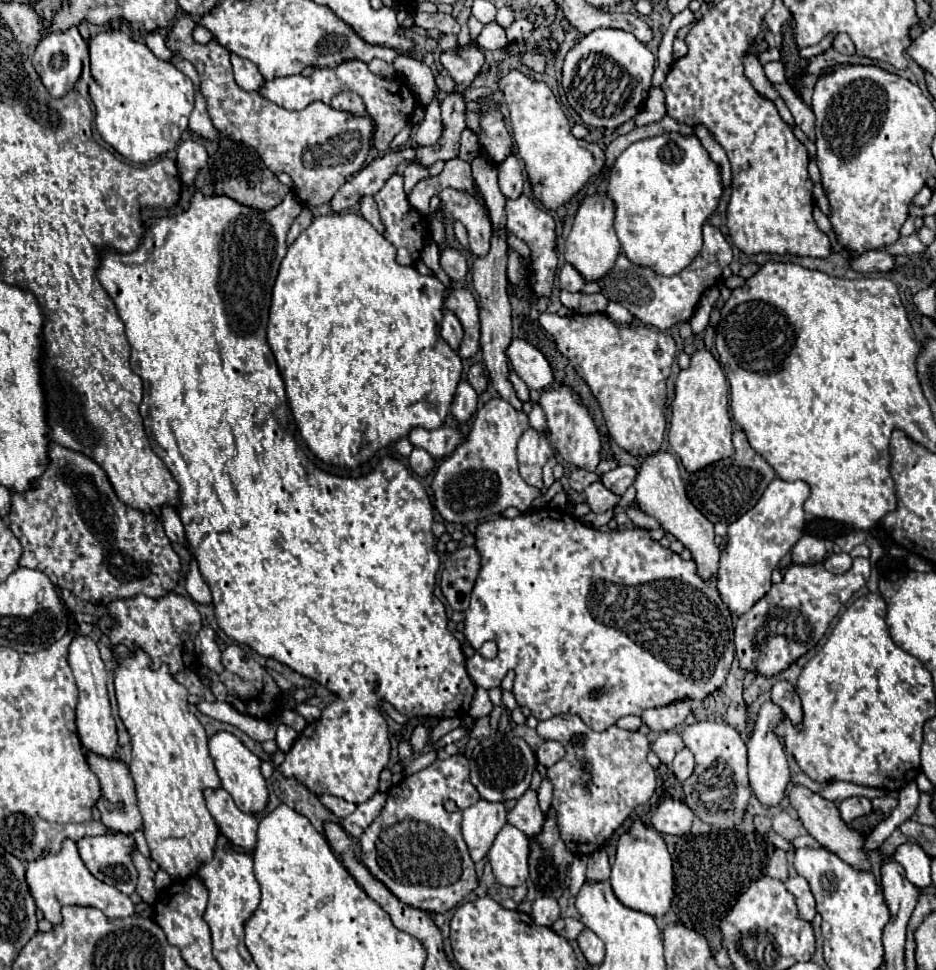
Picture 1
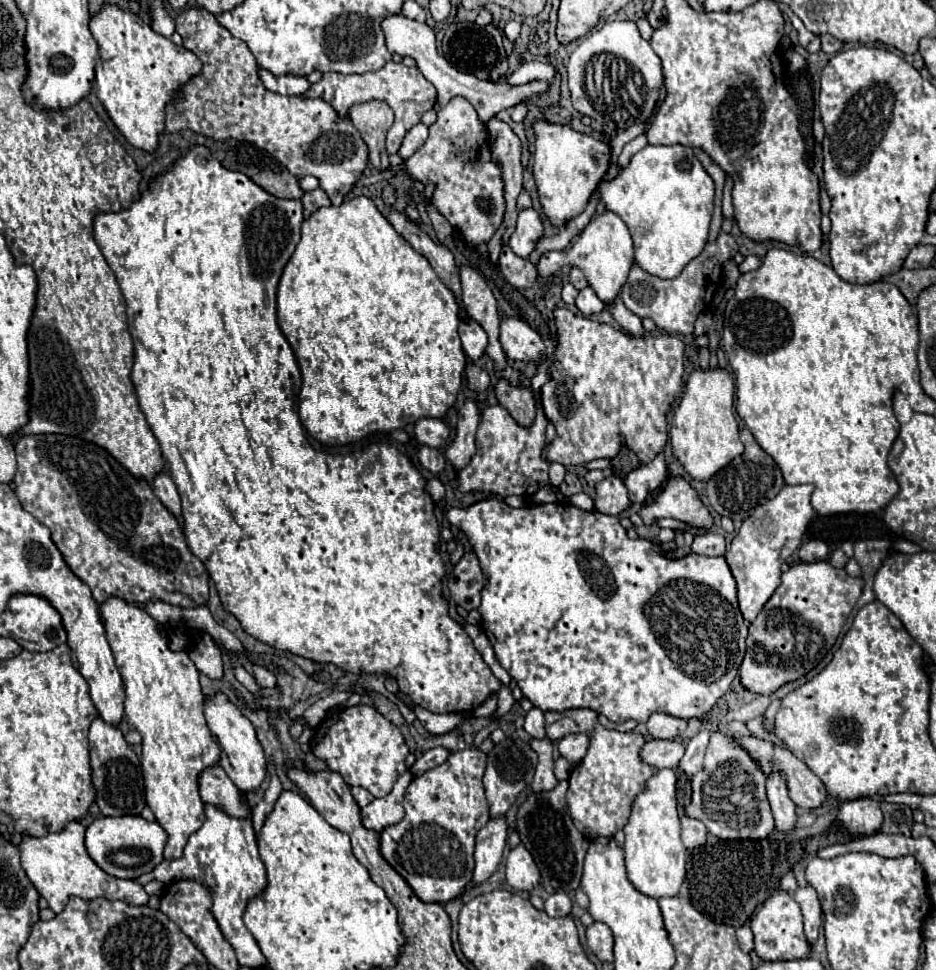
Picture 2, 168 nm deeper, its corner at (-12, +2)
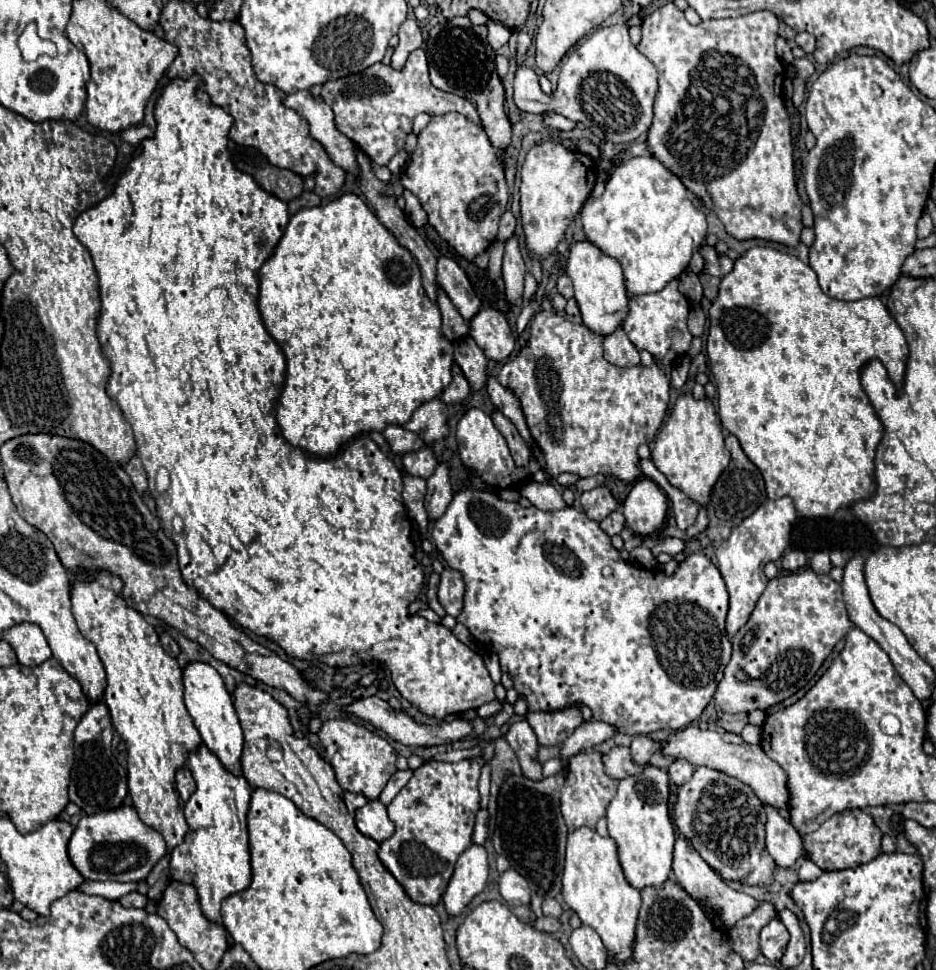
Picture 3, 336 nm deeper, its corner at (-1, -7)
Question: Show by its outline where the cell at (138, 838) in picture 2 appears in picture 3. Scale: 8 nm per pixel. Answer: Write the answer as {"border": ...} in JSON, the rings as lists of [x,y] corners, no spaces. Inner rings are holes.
{"border":[[[121,806],[119,810],[109,810],[103,814],[83,816],[69,840],[69,858],[87,880],[141,882],[147,878],[147,874],[163,854],[163,836],[151,826],[143,824],[135,808],[129,806]]]}

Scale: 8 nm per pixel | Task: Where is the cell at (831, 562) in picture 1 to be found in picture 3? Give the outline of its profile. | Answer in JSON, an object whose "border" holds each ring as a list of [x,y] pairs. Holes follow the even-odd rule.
{"border":[[[817,552],[817,554],[813,556],[813,560],[809,562],[809,566],[811,566],[817,574],[829,574],[829,570],[831,570],[829,554],[827,554],[827,552]]]}

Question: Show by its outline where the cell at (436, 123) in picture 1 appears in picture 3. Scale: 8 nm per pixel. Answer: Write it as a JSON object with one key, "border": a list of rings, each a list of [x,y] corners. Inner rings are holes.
{"border":[[[459,112],[431,116],[431,122],[419,132],[419,144],[399,182],[421,200],[429,224],[465,260],[473,260],[495,242],[509,190],[503,172],[503,152],[489,144],[479,124]]]}

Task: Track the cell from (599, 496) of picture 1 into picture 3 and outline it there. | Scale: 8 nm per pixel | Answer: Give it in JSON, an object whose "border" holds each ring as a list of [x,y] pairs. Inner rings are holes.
{"border":[[[597,486],[597,488],[581,494],[581,506],[591,520],[601,522],[607,514],[617,510],[619,504],[617,504],[617,500],[613,498],[613,494],[609,492],[607,486]]]}

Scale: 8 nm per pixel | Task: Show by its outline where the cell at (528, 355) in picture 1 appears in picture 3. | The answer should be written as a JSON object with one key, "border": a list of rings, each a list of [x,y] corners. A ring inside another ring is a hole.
{"border":[[[483,308],[469,322],[469,334],[489,360],[503,362],[515,350],[515,338],[507,318],[493,308]]]}

